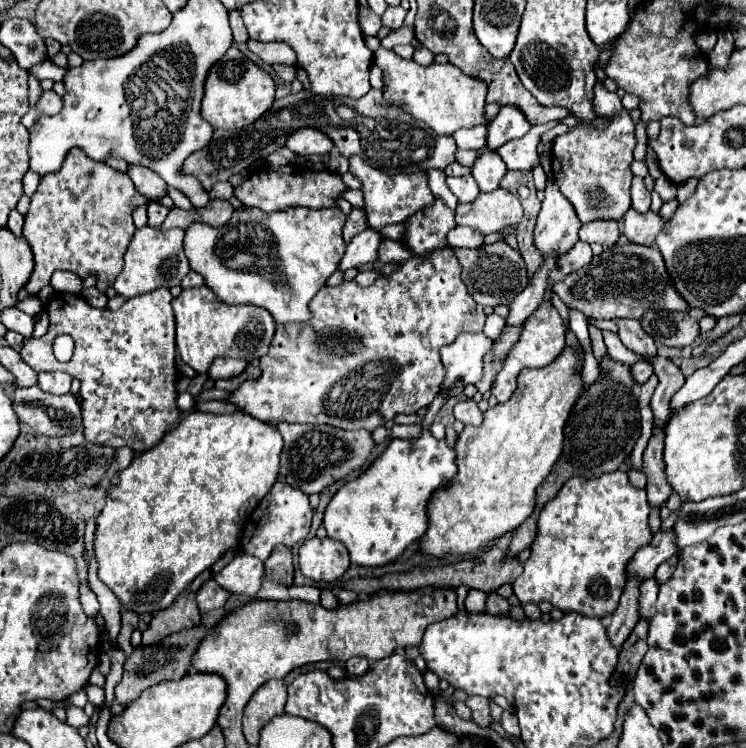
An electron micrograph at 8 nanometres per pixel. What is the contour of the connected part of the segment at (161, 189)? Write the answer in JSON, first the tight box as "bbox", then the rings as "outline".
{"bbox":[127,166,167,202],"outline":[[[129,166],[127,174],[137,186],[137,192],[141,192],[141,196],[145,196],[149,202],[159,202],[163,196],[167,196],[167,184],[149,168]]]}

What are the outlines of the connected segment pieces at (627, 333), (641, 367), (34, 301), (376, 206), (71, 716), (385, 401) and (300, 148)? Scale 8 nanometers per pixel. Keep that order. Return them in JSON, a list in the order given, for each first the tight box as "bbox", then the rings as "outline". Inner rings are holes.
[{"bbox":[619,318,657,358],"outline":[[[623,318],[619,324],[619,338],[621,342],[635,354],[639,354],[641,358],[653,358],[657,356],[657,348],[655,348],[655,342],[651,336],[647,336],[639,324],[639,320],[629,320],[629,318]]]},{"bbox":[630,360,654,398],"outline":[[[641,360],[631,365],[630,371],[636,381],[636,385],[634,386],[632,392],[638,398],[642,384],[644,384],[650,378],[650,376],[654,373],[654,369],[651,364]]]},{"bbox":[17,296,43,316],"outline":[[[33,296],[33,298],[29,298],[29,300],[19,300],[21,304],[17,304],[17,308],[19,310],[25,310],[29,316],[37,316],[41,310],[43,310],[43,306],[41,306],[41,300],[37,298],[37,296]]]},{"bbox":[349,155,435,230],"outline":[[[358,155],[353,156],[349,162],[351,162],[351,174],[355,174],[363,182],[367,220],[373,230],[381,230],[387,224],[399,224],[399,222],[407,220],[411,214],[415,214],[417,210],[433,204],[433,200],[435,200],[427,186],[427,176],[423,172],[387,176],[375,168],[367,166],[365,160]]]},{"bbox":[67,706,89,728],"outline":[[[69,706],[69,708],[67,708],[67,724],[69,724],[69,726],[73,726],[73,728],[89,726],[89,716],[83,712],[83,708]]]},{"bbox":[231,248,485,432],"outline":[[[451,248],[445,250],[435,250],[433,256],[429,260],[425,260],[421,264],[421,260],[417,258],[409,258],[405,262],[401,262],[397,266],[397,270],[389,276],[379,276],[375,280],[375,284],[371,284],[369,288],[359,288],[355,284],[355,280],[351,282],[343,282],[337,288],[329,288],[323,286],[321,292],[317,292],[317,296],[311,300],[311,320],[307,324],[289,324],[289,326],[277,326],[275,336],[271,340],[269,352],[261,358],[261,378],[259,380],[249,380],[243,382],[239,390],[233,392],[231,402],[237,404],[239,408],[243,408],[247,414],[255,416],[261,422],[305,422],[305,424],[329,424],[329,426],[337,426],[343,430],[369,430],[373,432],[377,426],[383,426],[385,422],[393,420],[397,414],[415,414],[421,408],[427,408],[433,398],[439,392],[439,384],[443,382],[445,370],[441,366],[439,360],[439,350],[441,346],[453,344],[453,340],[461,334],[461,332],[481,332],[485,326],[485,312],[483,308],[469,296],[463,280],[461,280],[461,266],[453,254]],[[343,340],[349,340],[349,344],[343,344]]]},{"bbox":[285,128,333,156],"outline":[[[301,128],[299,132],[293,132],[285,146],[299,154],[299,156],[315,156],[315,154],[329,154],[333,150],[333,142],[315,128]]]}]

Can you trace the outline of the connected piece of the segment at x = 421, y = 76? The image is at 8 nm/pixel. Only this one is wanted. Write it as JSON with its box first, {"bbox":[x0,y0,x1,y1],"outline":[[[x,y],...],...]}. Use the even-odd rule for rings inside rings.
{"bbox":[375,48,487,136],"outline":[[[379,48],[375,52],[375,64],[383,72],[385,100],[399,110],[411,114],[413,118],[425,122],[437,134],[451,136],[461,128],[471,128],[477,124],[487,124],[483,118],[487,86],[481,80],[465,76],[459,68],[451,64],[431,64],[419,66],[413,60],[397,56],[393,50]]]}

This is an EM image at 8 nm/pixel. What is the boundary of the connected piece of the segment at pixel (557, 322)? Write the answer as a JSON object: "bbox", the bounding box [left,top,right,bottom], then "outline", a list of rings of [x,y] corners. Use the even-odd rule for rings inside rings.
{"bbox":[491,304,565,402],"outline":[[[543,304],[541,308],[537,308],[537,312],[533,312],[533,316],[529,316],[529,324],[525,324],[519,342],[513,346],[513,350],[509,352],[503,370],[497,374],[497,380],[493,384],[491,394],[499,400],[499,402],[507,402],[513,392],[515,392],[515,380],[517,374],[521,372],[521,368],[543,368],[547,364],[551,364],[561,350],[565,348],[565,326],[561,316],[557,314],[557,310],[549,304]]]}

